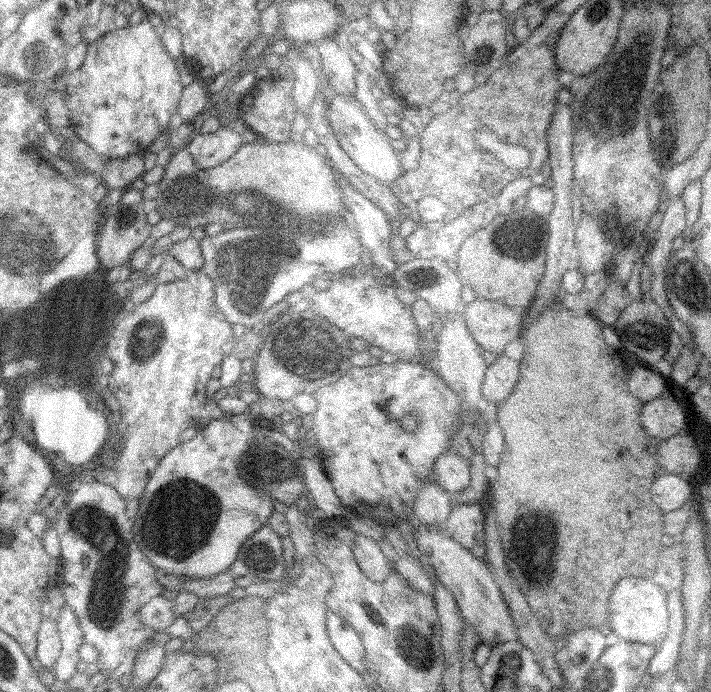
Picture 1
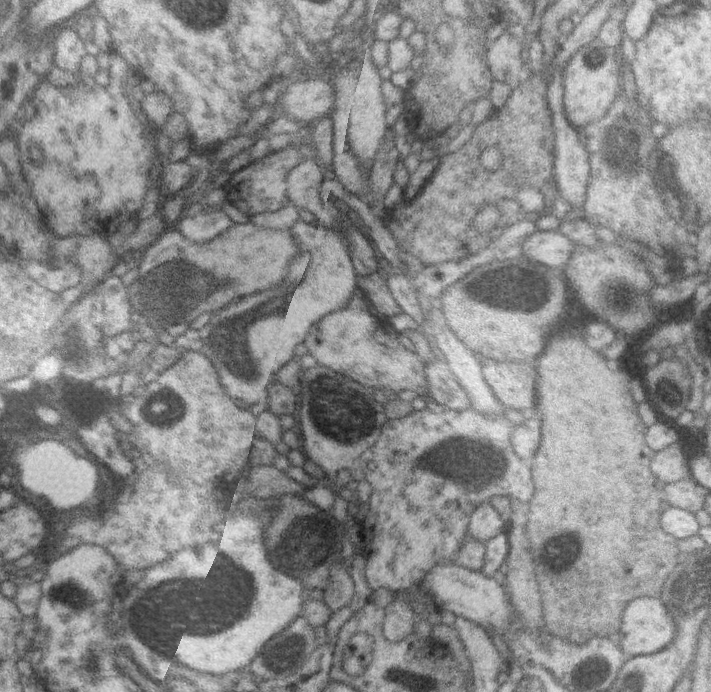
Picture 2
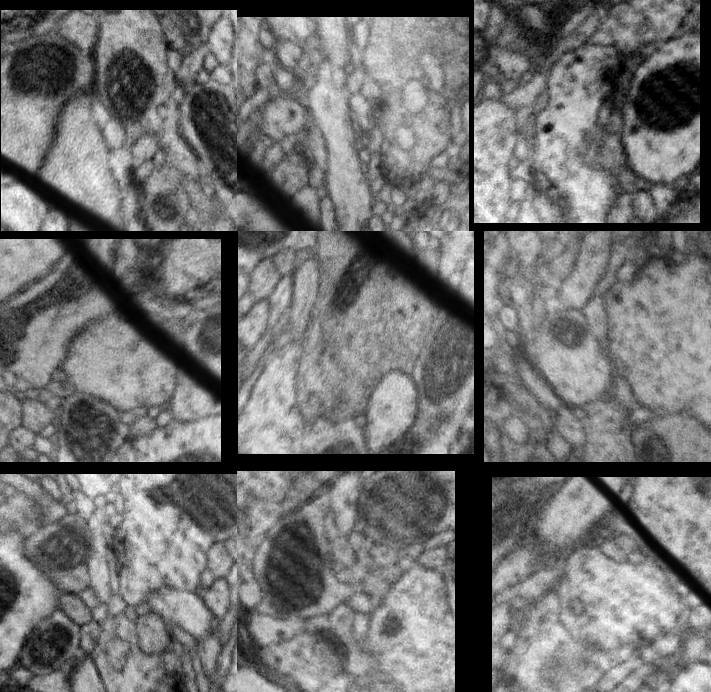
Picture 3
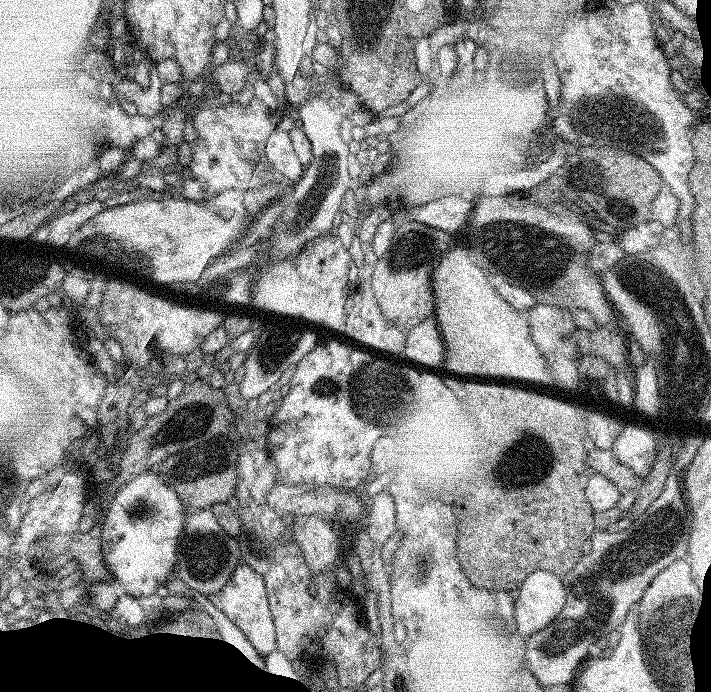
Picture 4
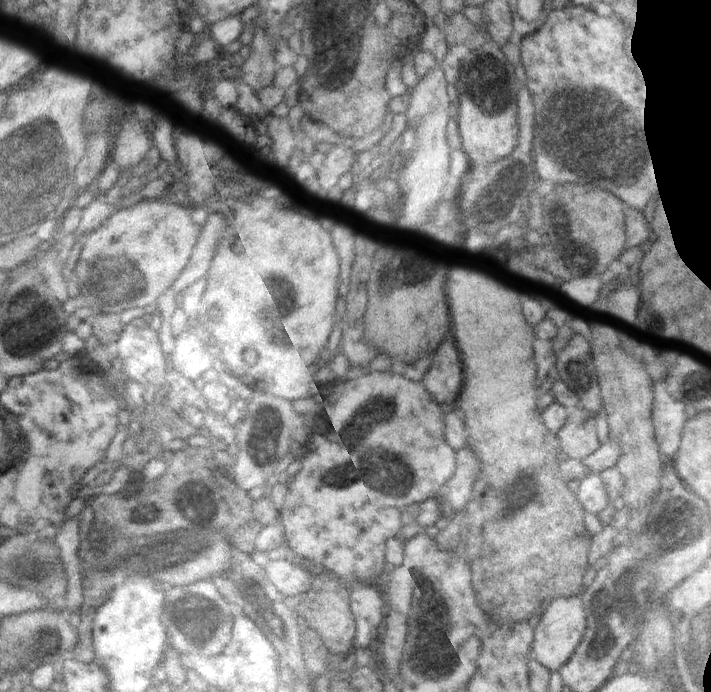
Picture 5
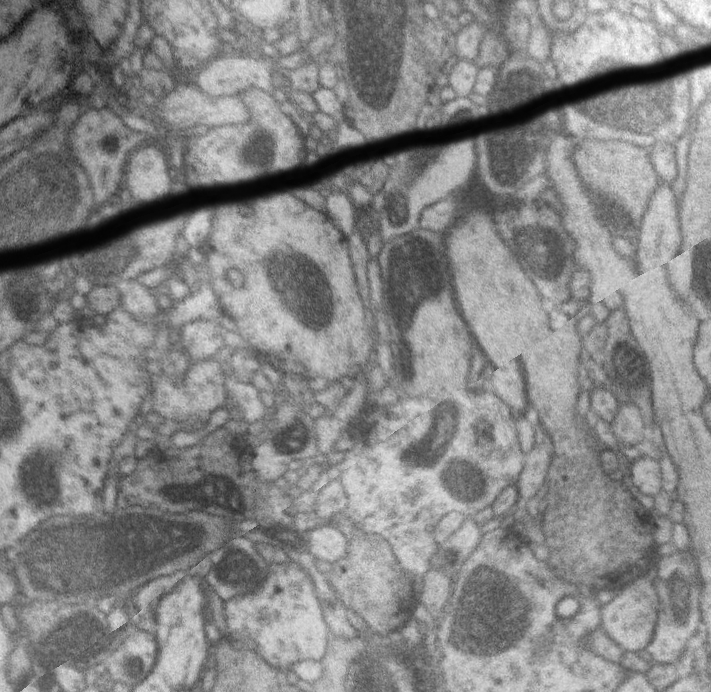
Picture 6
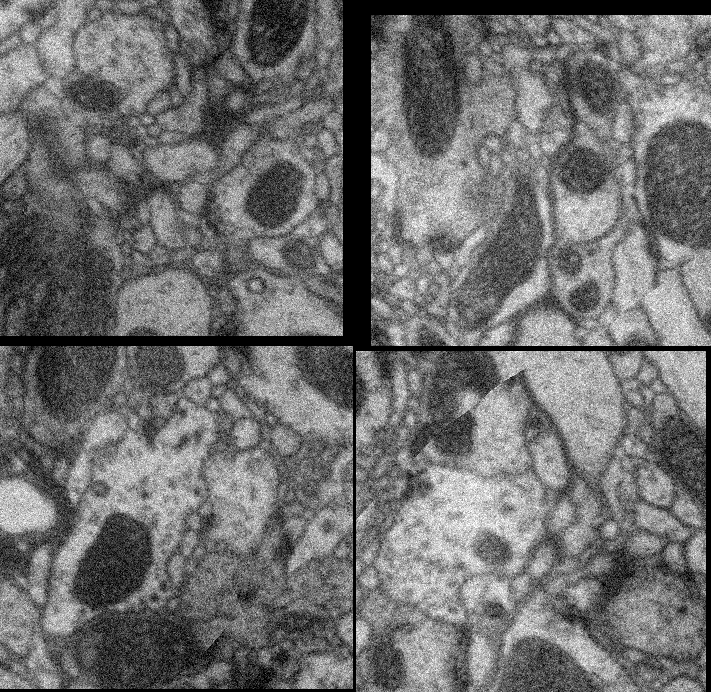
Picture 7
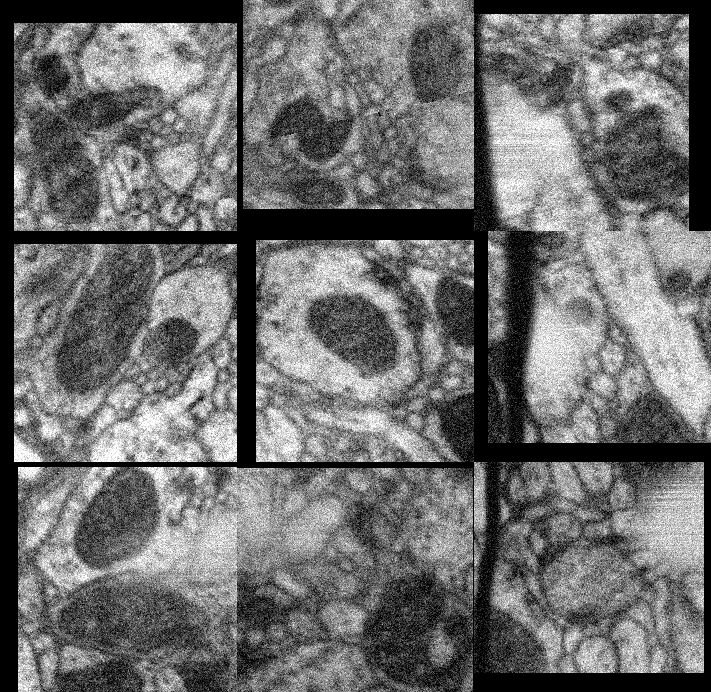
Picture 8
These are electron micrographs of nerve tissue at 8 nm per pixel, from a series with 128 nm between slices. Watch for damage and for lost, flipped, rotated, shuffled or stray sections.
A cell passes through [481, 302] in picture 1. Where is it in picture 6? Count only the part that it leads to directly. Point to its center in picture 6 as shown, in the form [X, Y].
[507, 379]

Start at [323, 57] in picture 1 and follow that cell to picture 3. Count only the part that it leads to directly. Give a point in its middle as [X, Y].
[23, 343]

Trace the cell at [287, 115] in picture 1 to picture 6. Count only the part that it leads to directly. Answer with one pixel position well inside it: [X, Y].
[227, 173]

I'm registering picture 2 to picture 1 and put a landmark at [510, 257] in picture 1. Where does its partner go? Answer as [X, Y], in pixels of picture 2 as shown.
[512, 305]

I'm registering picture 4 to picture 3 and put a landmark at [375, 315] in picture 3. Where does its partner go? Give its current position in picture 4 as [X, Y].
[528, 517]

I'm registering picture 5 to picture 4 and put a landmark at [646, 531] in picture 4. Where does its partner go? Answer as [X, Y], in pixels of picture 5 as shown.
[650, 525]

